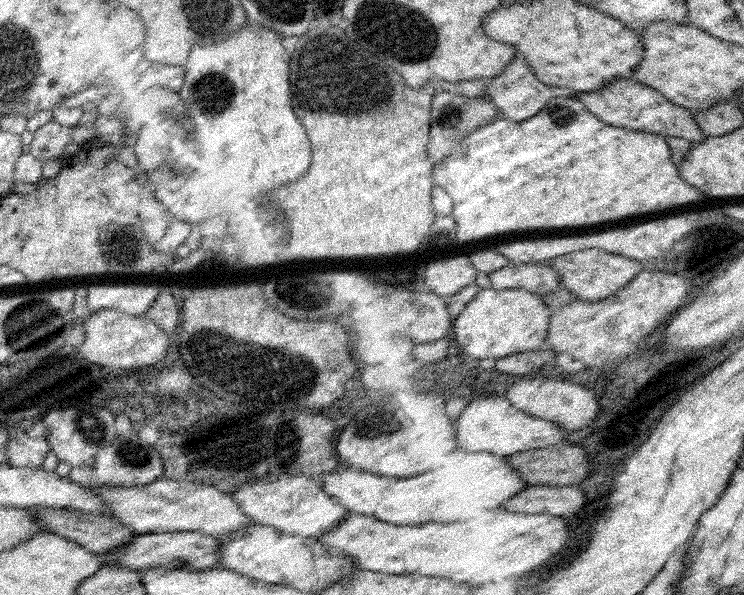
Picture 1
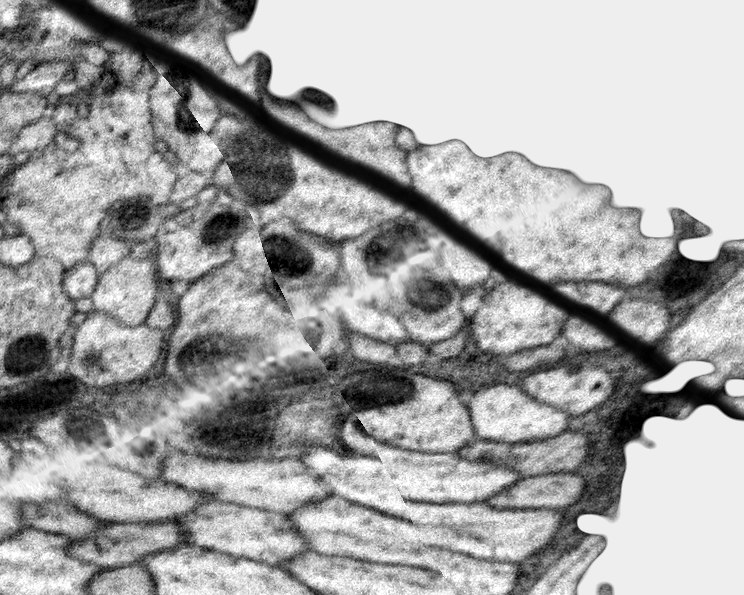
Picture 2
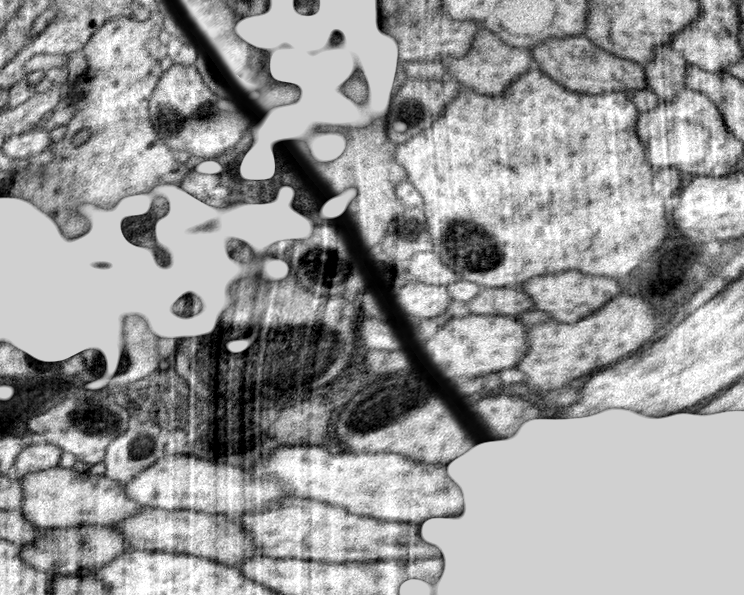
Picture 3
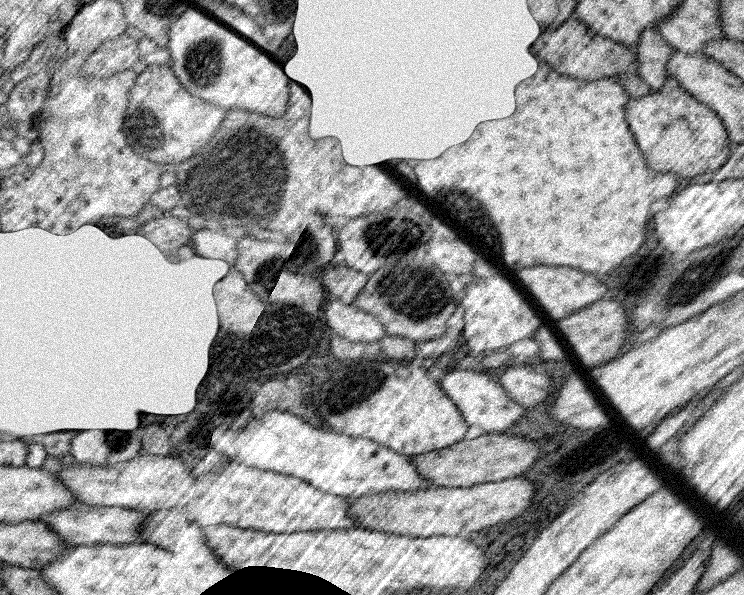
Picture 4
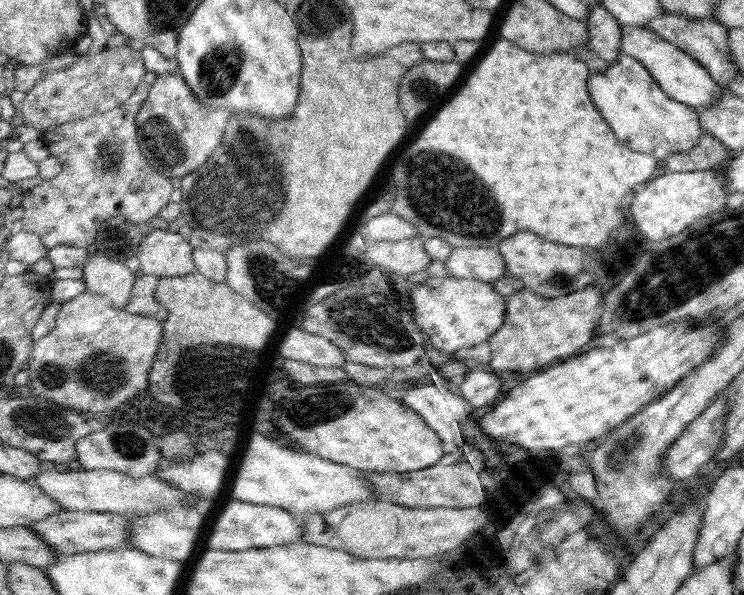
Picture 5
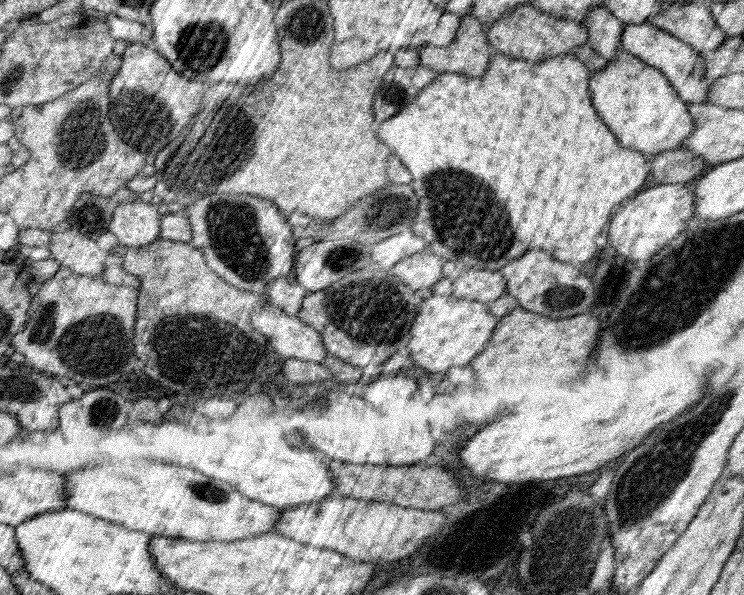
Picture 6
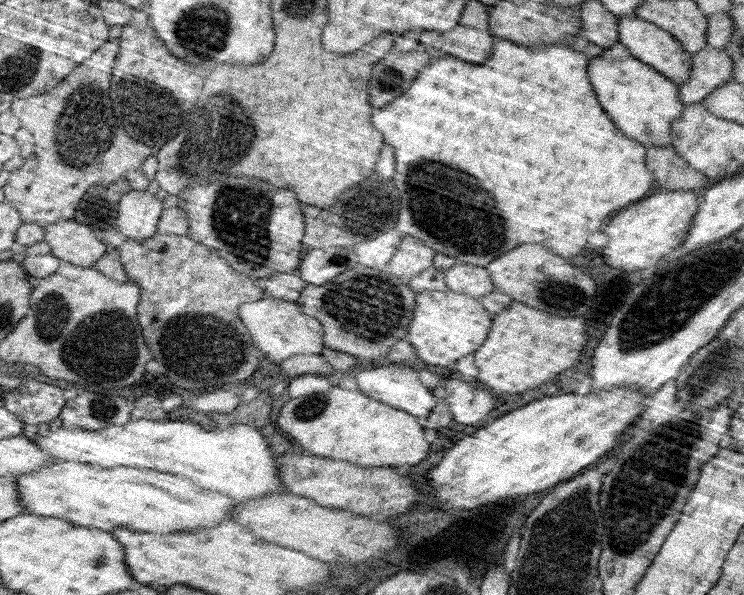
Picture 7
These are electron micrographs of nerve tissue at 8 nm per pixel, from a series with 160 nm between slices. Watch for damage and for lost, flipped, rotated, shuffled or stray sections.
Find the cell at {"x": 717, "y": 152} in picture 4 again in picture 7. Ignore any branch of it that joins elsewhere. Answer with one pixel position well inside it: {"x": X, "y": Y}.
{"x": 641, "y": 102}

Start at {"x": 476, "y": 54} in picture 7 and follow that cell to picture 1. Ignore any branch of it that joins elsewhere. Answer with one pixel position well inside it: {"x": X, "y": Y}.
{"x": 519, "y": 94}

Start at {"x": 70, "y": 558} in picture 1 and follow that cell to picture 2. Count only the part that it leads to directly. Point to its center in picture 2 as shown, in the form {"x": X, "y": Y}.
{"x": 32, "y": 574}

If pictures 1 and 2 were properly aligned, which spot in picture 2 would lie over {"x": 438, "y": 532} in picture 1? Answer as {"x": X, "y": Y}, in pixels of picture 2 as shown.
{"x": 452, "y": 509}

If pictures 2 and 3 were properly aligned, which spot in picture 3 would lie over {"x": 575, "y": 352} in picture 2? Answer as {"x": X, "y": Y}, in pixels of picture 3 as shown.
{"x": 544, "y": 386}

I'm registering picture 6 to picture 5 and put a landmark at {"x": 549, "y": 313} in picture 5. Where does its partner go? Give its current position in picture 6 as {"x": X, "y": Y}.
{"x": 554, "y": 335}

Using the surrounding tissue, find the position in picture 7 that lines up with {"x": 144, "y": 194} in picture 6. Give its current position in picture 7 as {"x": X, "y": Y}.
{"x": 152, "y": 192}

